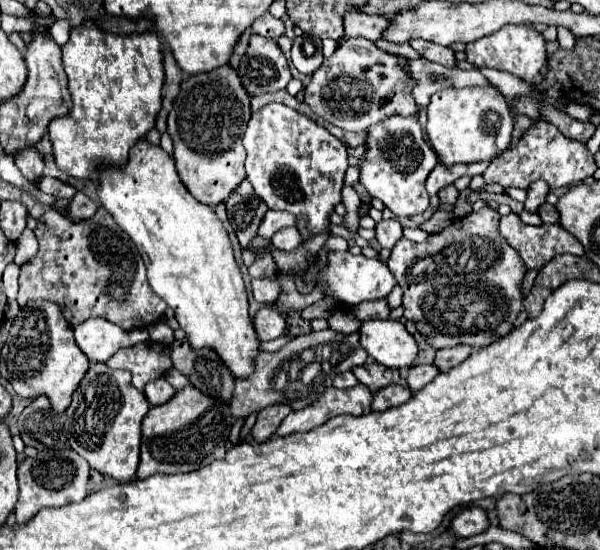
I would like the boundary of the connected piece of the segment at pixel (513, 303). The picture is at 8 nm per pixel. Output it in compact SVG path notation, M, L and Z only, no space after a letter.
M482 207L480 211L472 211L462 219L454 219L446 229L428 235L428 239L422 243L414 243L402 237L392 247L386 265L404 291L402 293L404 319L414 321L418 333L434 349L456 345L470 345L474 349L482 349L512 331L514 321L522 311L524 295L520 287L528 269L518 251L500 235L498 223L500 213L496 209Z

